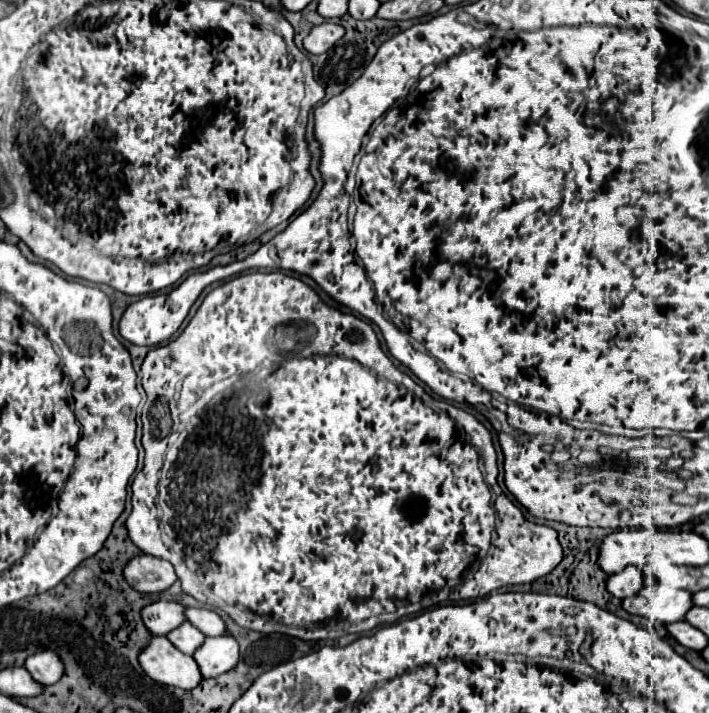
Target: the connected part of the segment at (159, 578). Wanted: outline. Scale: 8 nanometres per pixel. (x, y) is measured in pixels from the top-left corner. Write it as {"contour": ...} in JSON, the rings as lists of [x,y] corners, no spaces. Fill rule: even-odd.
{"contour":[[[154,555],[132,557],[124,567],[124,577],[130,583],[130,587],[142,593],[160,593],[176,581],[172,563]],[[144,559],[146,559],[146,567],[144,567]]]}

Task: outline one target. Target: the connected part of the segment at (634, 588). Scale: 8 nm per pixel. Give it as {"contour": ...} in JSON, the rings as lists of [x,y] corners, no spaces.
{"contour":[[[626,567],[624,571],[608,577],[606,589],[618,599],[626,599],[626,597],[634,597],[642,589],[642,585],[644,585],[642,571],[638,567]]]}

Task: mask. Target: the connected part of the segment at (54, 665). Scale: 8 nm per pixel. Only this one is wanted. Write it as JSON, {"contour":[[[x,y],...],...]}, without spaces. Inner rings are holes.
{"contour":[[[40,651],[34,653],[26,659],[24,667],[28,669],[28,673],[34,677],[36,683],[42,685],[52,685],[62,677],[62,661],[58,659],[58,655],[54,651]]]}

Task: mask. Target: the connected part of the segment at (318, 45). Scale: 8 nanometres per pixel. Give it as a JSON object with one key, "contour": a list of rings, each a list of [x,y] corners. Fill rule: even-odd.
{"contour":[[[322,23],[310,31],[310,35],[304,39],[304,49],[308,53],[320,55],[326,53],[338,39],[342,39],[344,29],[336,23]]]}

